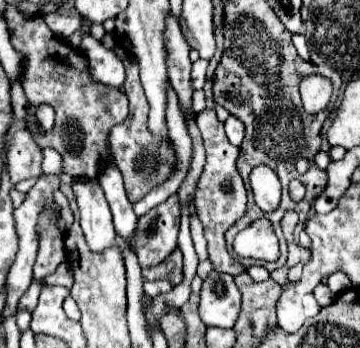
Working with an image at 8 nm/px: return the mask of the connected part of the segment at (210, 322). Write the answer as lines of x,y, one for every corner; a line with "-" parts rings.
213,273
203,281
199,315
207,327
231,329
241,313
241,293
227,273

